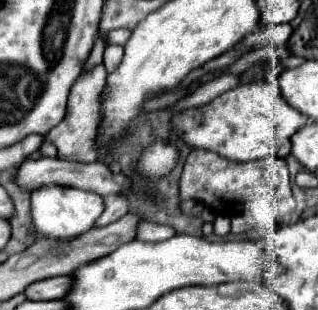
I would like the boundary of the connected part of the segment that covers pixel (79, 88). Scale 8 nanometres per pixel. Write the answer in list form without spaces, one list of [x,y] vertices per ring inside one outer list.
[[[103,63],[95,65],[89,71],[83,71],[73,83],[69,91],[65,119],[45,135],[45,139],[57,147],[61,159],[71,159],[71,161],[81,161],[81,163],[91,163],[97,159],[97,149],[93,141],[95,141],[95,129],[99,127],[99,107],[101,107],[99,95],[105,83],[107,83],[107,71]]]

